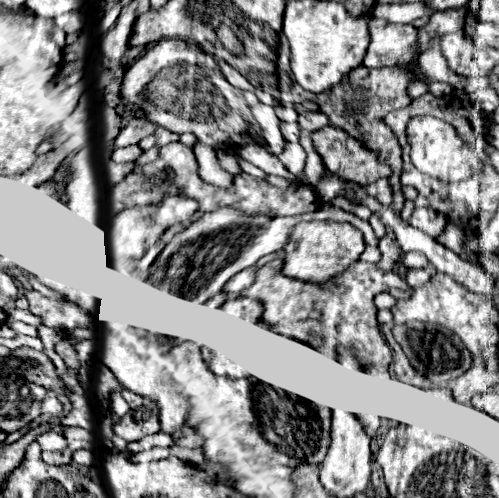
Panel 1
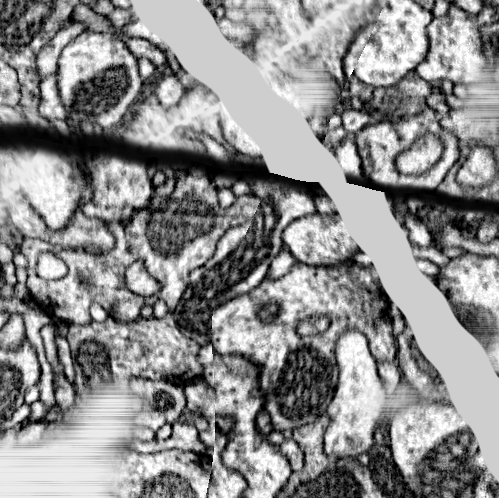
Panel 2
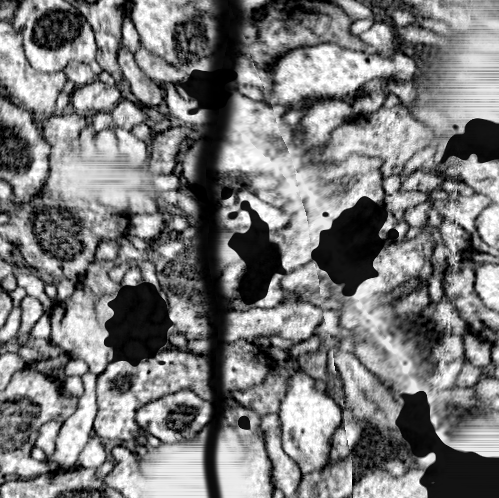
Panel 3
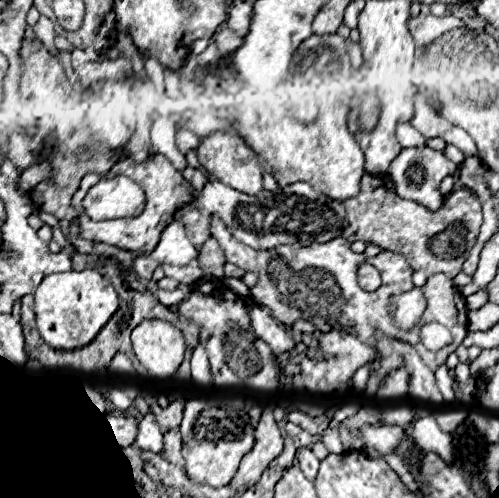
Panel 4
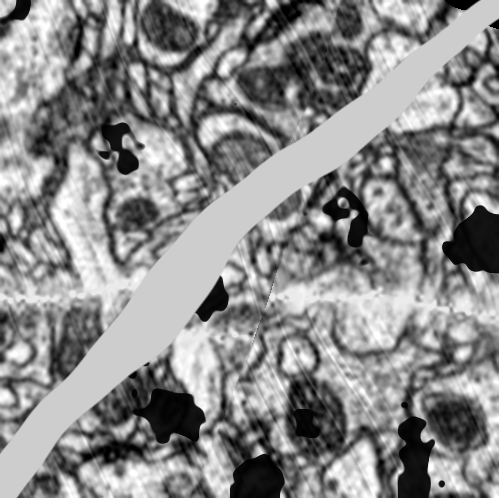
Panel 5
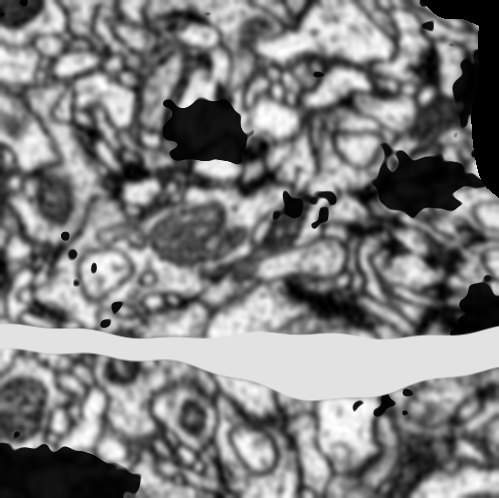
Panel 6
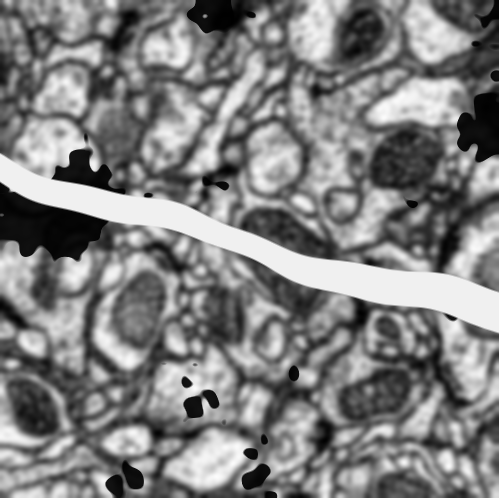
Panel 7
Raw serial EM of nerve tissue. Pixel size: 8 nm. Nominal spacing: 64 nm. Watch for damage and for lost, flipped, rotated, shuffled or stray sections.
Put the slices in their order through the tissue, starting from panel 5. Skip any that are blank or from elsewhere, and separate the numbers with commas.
5, 1, 7, 2, 4, 6, 3

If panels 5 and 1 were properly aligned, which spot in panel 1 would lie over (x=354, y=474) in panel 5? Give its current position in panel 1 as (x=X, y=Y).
(x=347, y=467)

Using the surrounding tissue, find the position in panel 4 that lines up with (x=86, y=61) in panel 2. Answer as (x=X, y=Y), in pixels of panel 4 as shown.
(x=215, y=459)

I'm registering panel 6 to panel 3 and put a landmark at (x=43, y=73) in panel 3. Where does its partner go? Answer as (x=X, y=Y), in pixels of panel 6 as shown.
(x=13, y=52)

